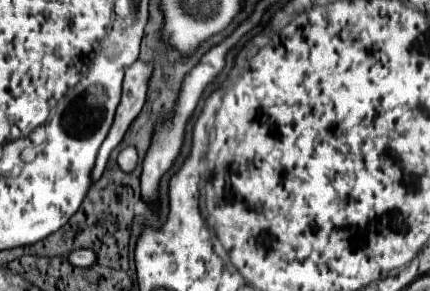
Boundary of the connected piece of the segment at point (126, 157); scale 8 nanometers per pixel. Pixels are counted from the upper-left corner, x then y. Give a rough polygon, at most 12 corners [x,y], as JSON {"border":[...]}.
{"border":[[126,147],[118,155],[118,165],[126,173],[138,165],[136,147]]}

